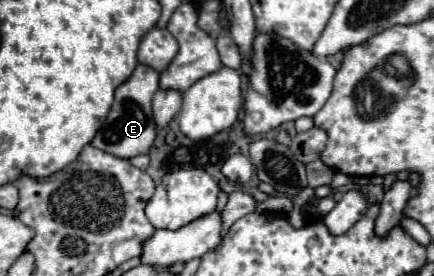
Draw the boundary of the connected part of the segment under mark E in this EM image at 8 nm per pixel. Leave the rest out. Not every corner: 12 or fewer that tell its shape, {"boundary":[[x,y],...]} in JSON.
{"boundary":[[138,65],[116,89],[92,145],[122,159],[156,137],[158,71]]}

